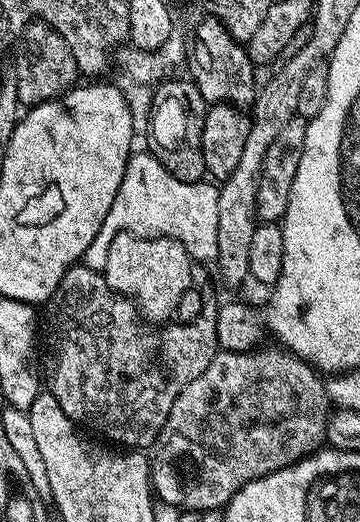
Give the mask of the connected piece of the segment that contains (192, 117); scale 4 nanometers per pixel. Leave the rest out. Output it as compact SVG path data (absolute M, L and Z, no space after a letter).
M169 77L155 88L152 95L152 143L154 154L178 181L199 183L205 178L202 159L202 129L210 104L198 93L191 78Z

